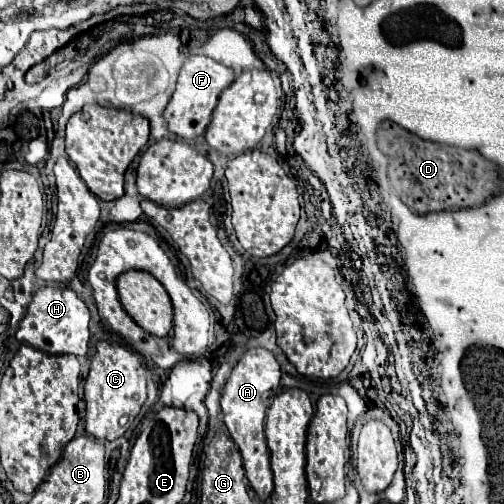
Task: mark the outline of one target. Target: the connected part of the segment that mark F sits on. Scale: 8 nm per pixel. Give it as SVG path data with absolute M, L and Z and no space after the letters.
M190 55L178 73L176 91L164 109L164 119L168 123L168 129L182 139L194 139L194 137L202 135L210 123L210 115L218 103L220 93L232 81L234 81L232 69L224 67L222 63L218 63L206 55Z

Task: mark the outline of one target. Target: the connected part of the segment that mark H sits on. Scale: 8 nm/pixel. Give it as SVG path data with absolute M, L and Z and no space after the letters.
M42 287L36 291L26 317L20 321L16 339L28 343L34 349L40 349L48 355L86 355L90 339L90 313L84 301L68 287Z

